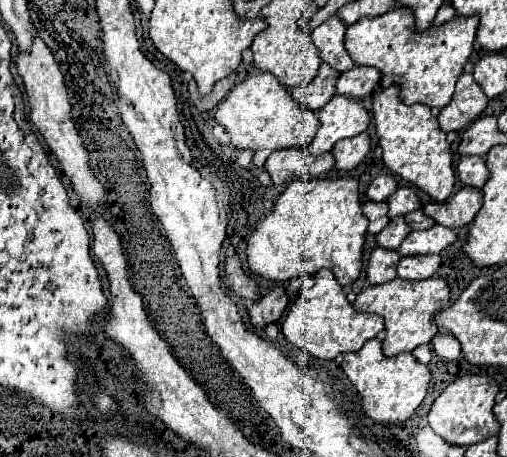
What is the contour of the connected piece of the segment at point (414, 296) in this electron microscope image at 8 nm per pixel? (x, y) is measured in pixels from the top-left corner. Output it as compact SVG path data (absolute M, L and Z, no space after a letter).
M394 278L386 284L368 286L354 300L354 310L362 314L380 314L386 324L386 338L382 352L384 356L396 356L400 352L412 352L414 348L428 344L436 336L434 314L446 308L450 302L450 288L442 278L426 278L426 280L402 280Z

